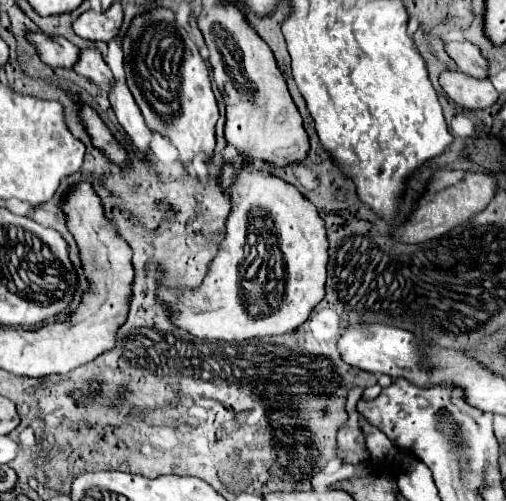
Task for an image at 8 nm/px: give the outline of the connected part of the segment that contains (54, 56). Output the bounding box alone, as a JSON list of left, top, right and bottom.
[28,33,80,69]

